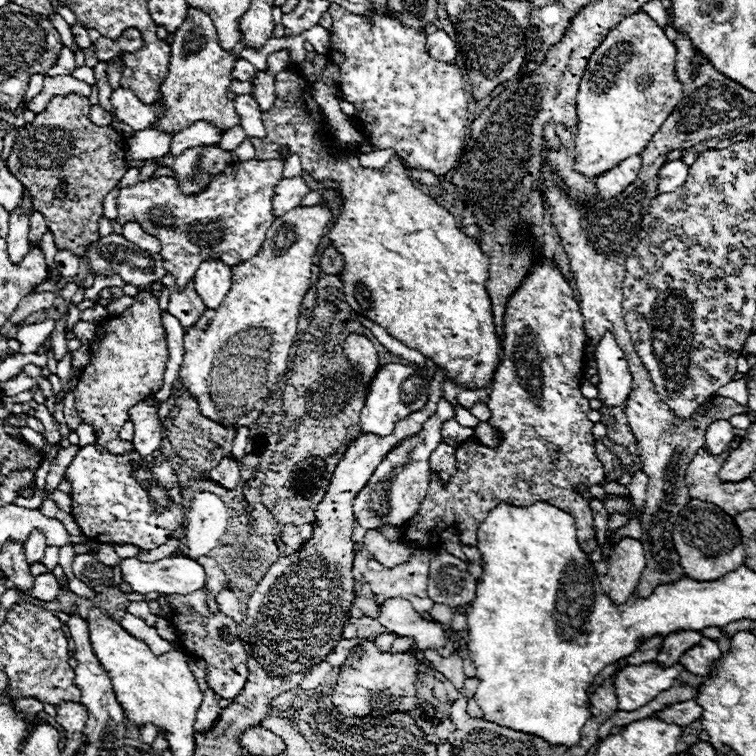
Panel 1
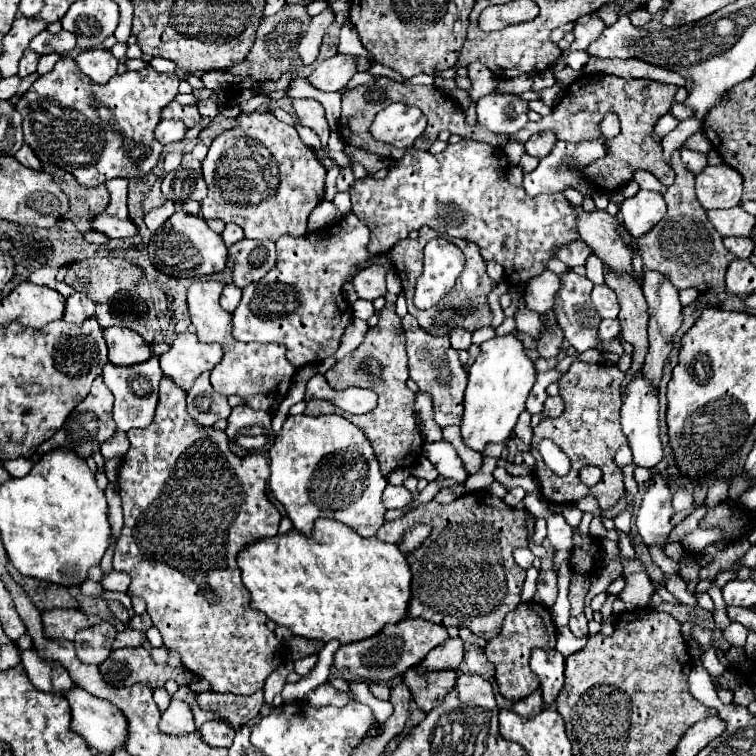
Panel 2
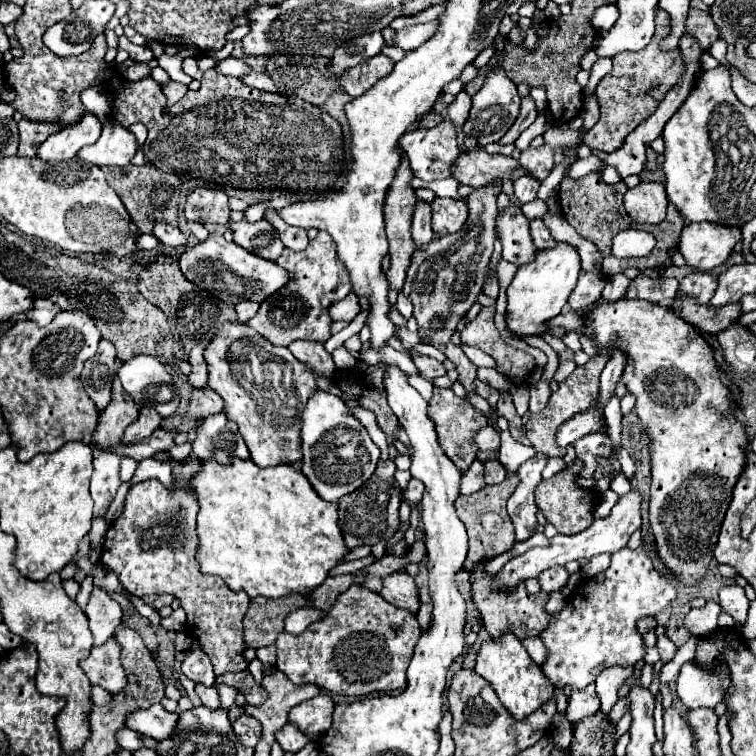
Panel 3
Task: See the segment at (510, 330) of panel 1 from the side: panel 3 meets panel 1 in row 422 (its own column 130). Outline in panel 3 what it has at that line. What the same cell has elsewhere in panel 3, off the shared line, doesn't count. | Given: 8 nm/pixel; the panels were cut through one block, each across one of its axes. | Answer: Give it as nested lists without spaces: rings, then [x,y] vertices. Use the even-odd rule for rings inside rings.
[[[156,452],[152,458],[172,464],[172,472],[176,472],[176,482],[180,482],[180,486],[166,488],[160,480],[146,480],[130,488],[122,514],[106,532],[100,560],[134,596],[172,594],[178,598],[190,618],[186,620],[186,634],[192,636],[208,654],[216,676],[242,672],[248,668],[248,662],[244,660],[246,644],[242,638],[242,618],[248,610],[250,598],[248,594],[234,594],[228,590],[222,578],[202,574],[196,560],[198,498],[190,488],[190,480],[198,472],[200,460],[192,456],[186,460],[174,460],[168,452]]]

